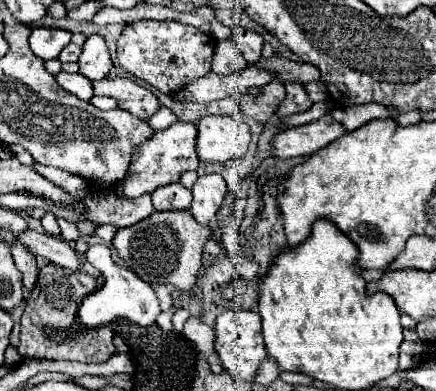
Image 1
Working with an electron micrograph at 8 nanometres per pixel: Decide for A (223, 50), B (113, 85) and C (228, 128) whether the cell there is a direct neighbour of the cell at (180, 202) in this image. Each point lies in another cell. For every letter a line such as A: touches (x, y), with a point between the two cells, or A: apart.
A: apart
B: apart
C: apart

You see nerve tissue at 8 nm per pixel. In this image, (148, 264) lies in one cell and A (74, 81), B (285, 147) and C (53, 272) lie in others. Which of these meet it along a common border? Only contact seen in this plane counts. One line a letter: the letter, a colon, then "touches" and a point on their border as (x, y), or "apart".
A: apart
B: apart
C: apart

